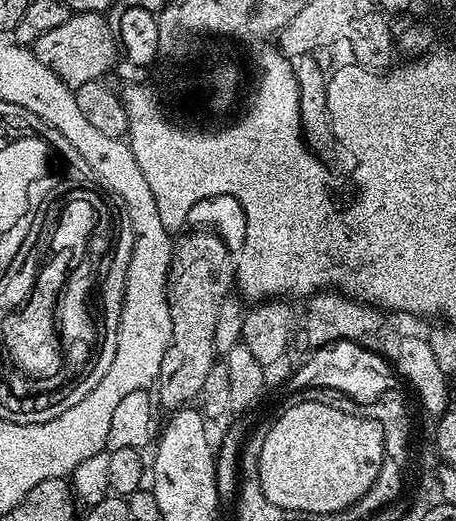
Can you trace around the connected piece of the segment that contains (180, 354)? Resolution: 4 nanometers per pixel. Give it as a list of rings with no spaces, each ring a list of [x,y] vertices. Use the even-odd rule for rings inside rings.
[[[189,231],[182,241],[176,242],[169,282],[167,303],[171,311],[171,343],[163,355],[161,374],[157,376],[155,397],[165,411],[176,411],[201,396],[203,379],[215,364],[213,336],[220,304],[235,281],[232,268],[221,269],[221,239],[213,231]]]

